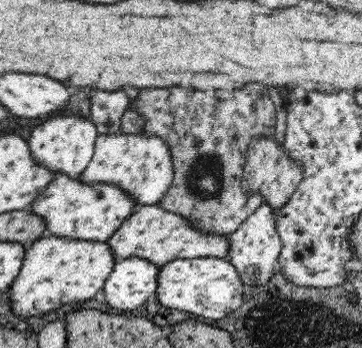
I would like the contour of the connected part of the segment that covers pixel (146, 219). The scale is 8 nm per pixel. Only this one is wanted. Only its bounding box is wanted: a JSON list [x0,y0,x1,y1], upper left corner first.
[108,205,228,267]

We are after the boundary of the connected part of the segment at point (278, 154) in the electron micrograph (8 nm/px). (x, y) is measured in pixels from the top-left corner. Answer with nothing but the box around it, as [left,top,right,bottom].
[242,138,303,212]

